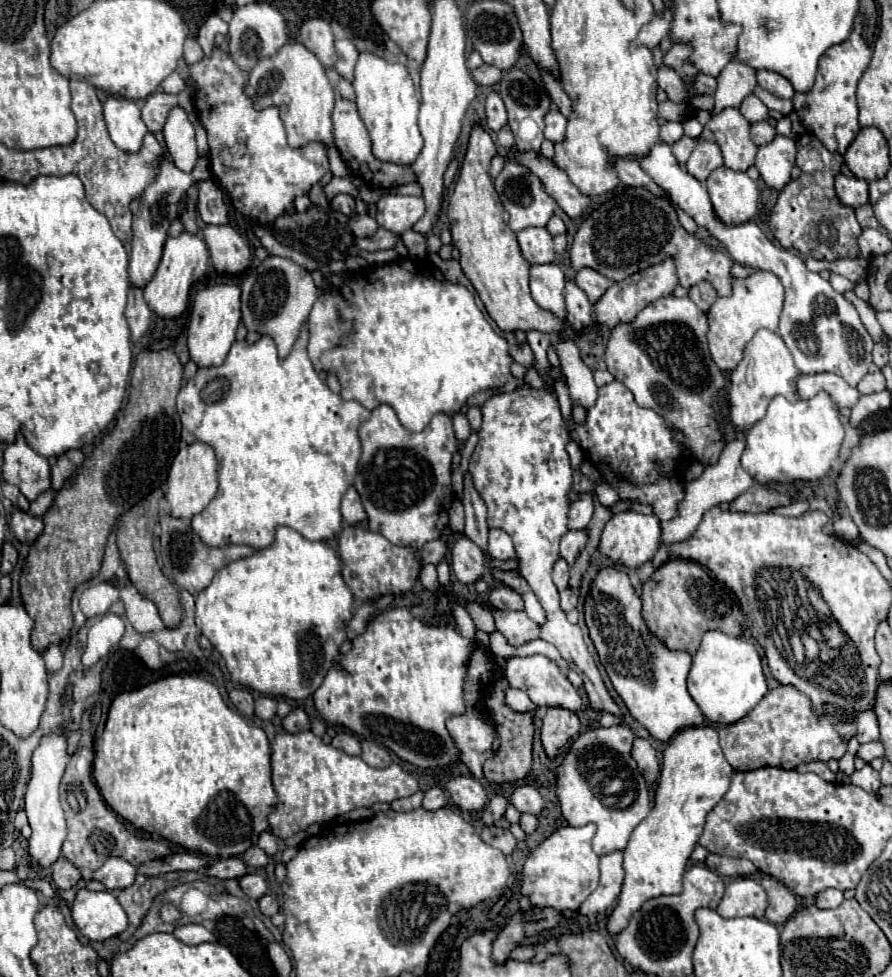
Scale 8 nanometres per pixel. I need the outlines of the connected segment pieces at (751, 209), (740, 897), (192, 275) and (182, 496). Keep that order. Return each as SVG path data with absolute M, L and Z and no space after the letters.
M718 167L706 179L706 189L714 213L726 225L746 223L758 211L758 185L742 171Z
M740 877L726 887L726 893L716 911L724 919L746 917L746 915L762 919L766 905L768 897L766 891L760 887L760 883L752 877Z
M182 233L178 237L168 237L166 245L164 245L164 255L162 261L158 265L158 271L154 275L154 279L146 285L144 295L146 295L146 303L148 307L162 319L174 319L180 317L184 313L184 309L188 307L188 297L190 297L190 287L206 275L208 269L208 249L206 243L190 233Z
M192 443L186 449L178 451L178 455L172 461L170 473L168 473L168 491L166 501L170 503L172 517L194 517L198 515L216 495L218 489L218 461L214 455L214 449L206 443Z

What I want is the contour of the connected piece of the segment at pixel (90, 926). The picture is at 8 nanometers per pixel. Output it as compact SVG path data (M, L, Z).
M80 889L72 903L72 919L80 933L92 941L104 941L128 927L126 913L108 891Z

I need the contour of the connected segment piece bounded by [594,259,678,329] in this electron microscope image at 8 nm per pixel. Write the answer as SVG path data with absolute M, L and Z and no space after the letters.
M664 259L662 263L650 265L644 271L638 271L634 275L630 275L628 279L614 283L604 295L602 299L594 305L594 319L600 325L600 329L608 327L612 329L614 325L618 325L620 321L630 323L634 321L636 313L642 311L648 303L660 299L660 297L668 297L672 295L672 289L678 285L678 277L676 277L676 267L674 267L674 259Z

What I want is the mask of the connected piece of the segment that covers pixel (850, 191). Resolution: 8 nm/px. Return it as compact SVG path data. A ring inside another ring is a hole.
M838 175L836 177L836 195L842 205L856 209L856 207L868 203L868 183L862 179L856 179L856 177Z

